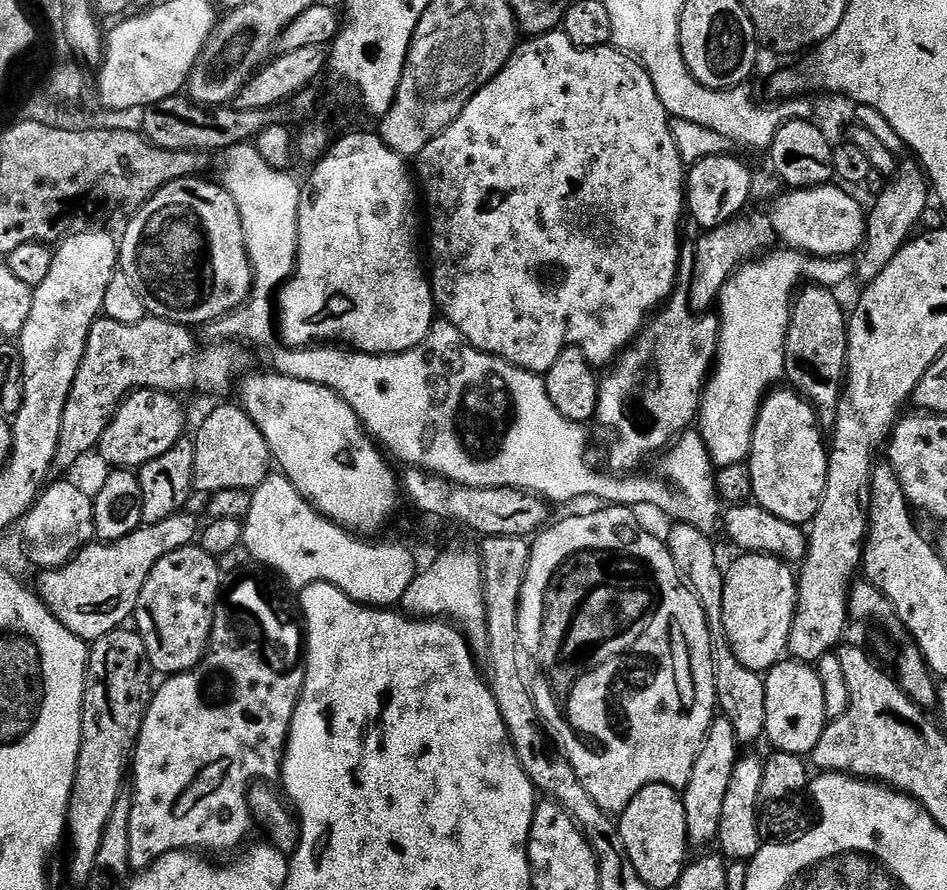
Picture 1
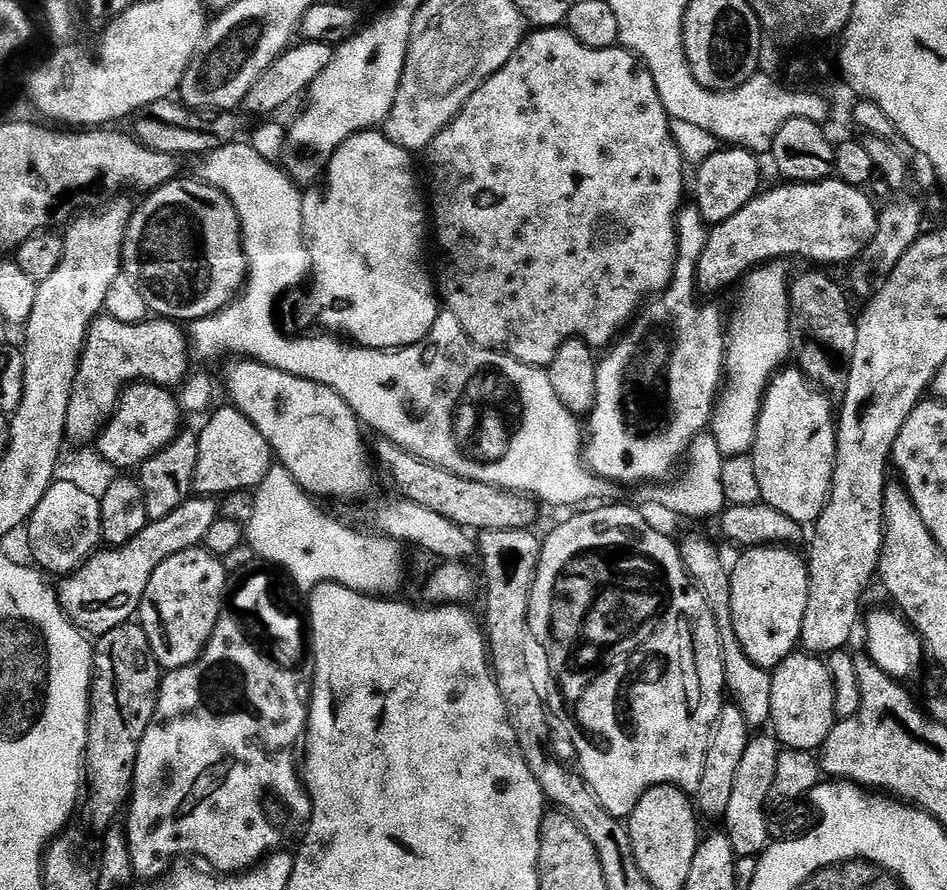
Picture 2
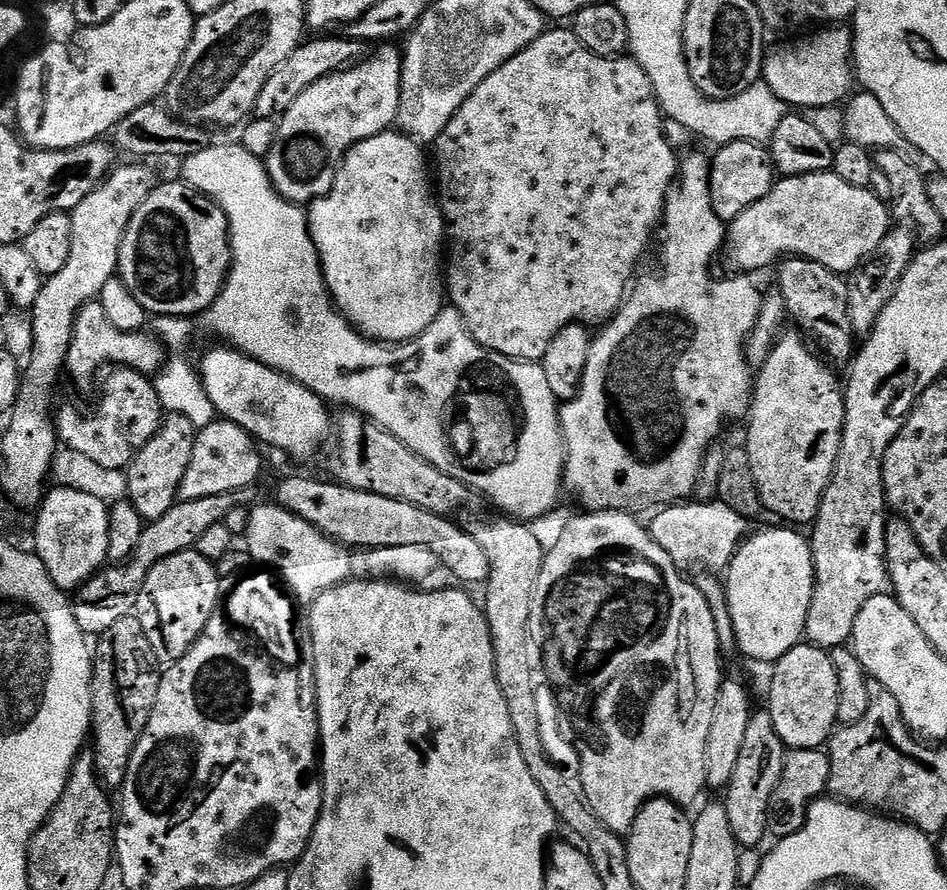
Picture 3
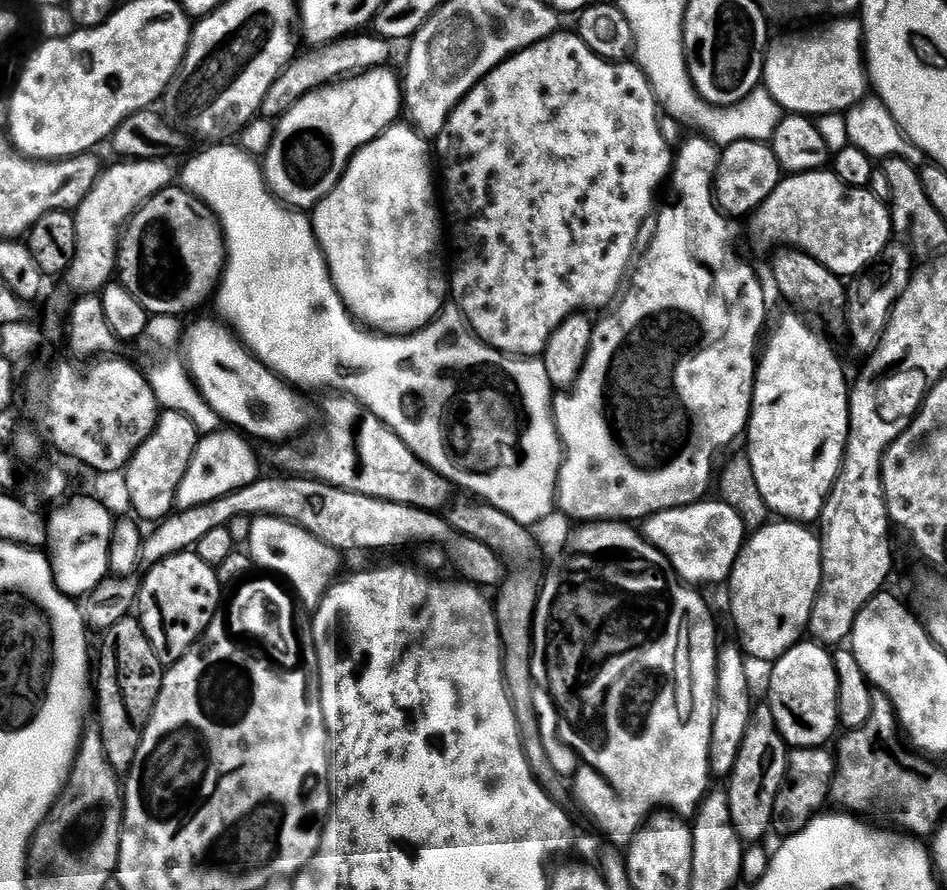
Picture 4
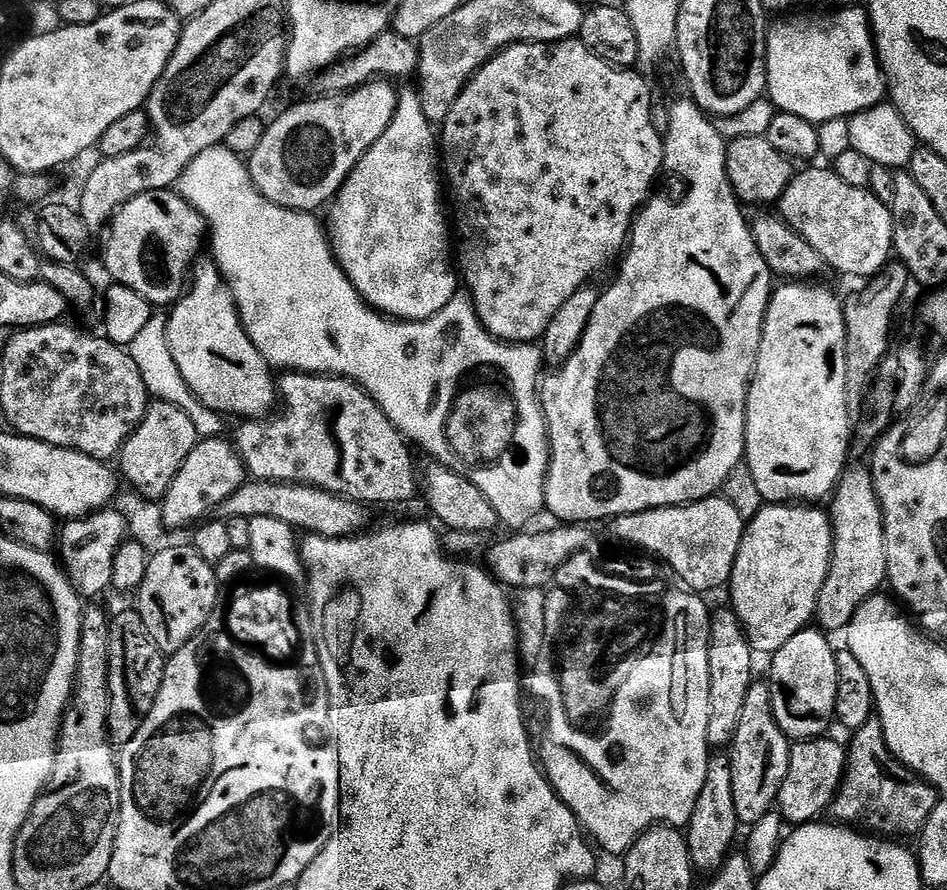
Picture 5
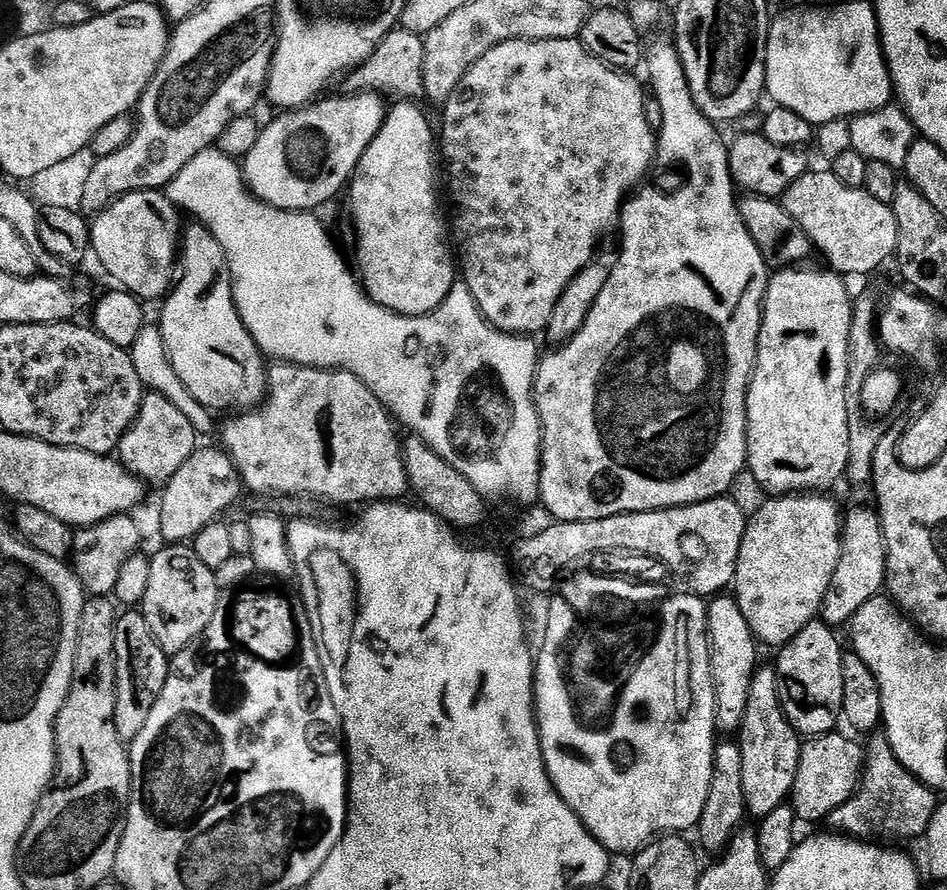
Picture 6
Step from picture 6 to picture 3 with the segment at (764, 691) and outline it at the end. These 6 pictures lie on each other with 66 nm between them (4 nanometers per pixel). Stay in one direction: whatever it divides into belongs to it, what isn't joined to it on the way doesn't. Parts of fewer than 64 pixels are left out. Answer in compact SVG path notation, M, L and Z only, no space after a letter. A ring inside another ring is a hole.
M767 710L753 711L750 726L746 726L746 738L742 742L742 750L738 754L738 766L734 766L734 774L726 789L726 795L728 795L726 807L730 818L730 830L741 849L755 849L763 842L764 836L769 835L768 818L772 806L772 795L778 786L778 778L782 778L782 762L786 751L786 745L774 730L775 721L775 716L772 716Z

